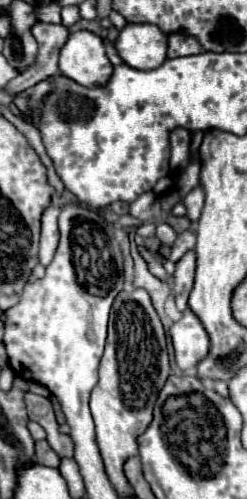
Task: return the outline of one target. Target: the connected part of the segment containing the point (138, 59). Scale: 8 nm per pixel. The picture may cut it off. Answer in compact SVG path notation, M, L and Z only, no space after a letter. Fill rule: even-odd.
M126 24L116 40L116 52L136 70L154 70L166 60L166 34L154 24Z

